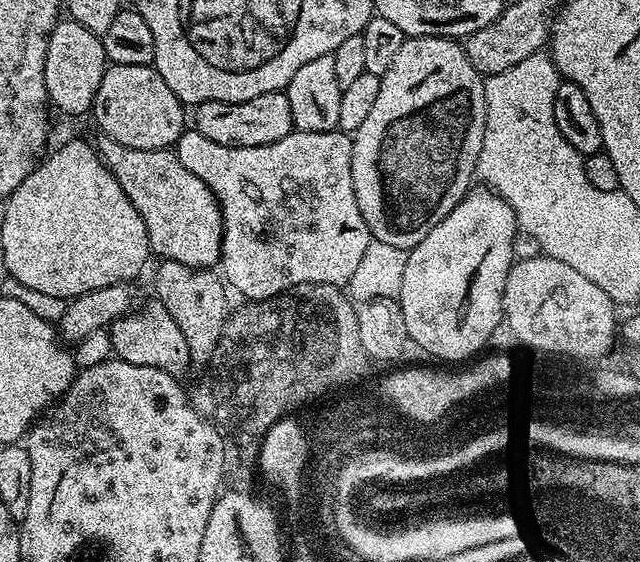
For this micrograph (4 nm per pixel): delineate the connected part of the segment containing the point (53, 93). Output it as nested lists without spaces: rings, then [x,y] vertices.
[[[60,19],[49,35],[49,48],[45,50],[45,91],[48,102],[71,117],[90,114],[97,87],[101,87],[108,64],[100,34],[89,31],[89,27],[81,27],[81,23],[76,21]]]

